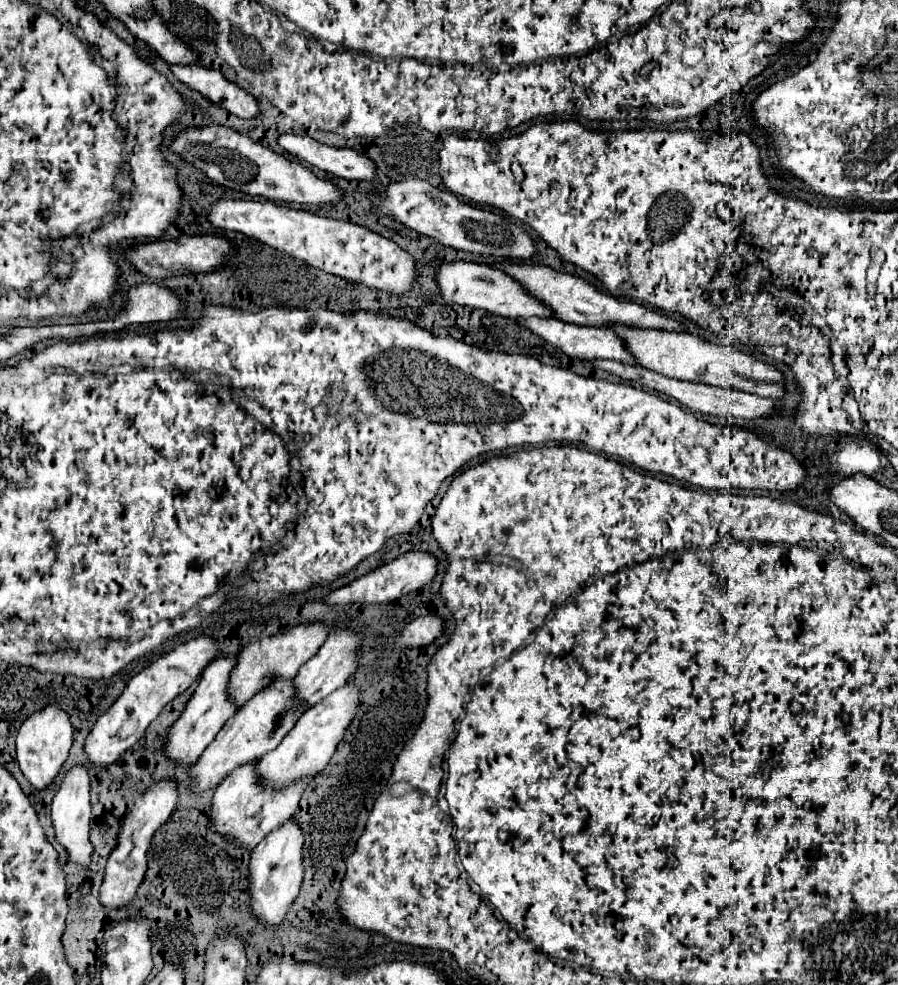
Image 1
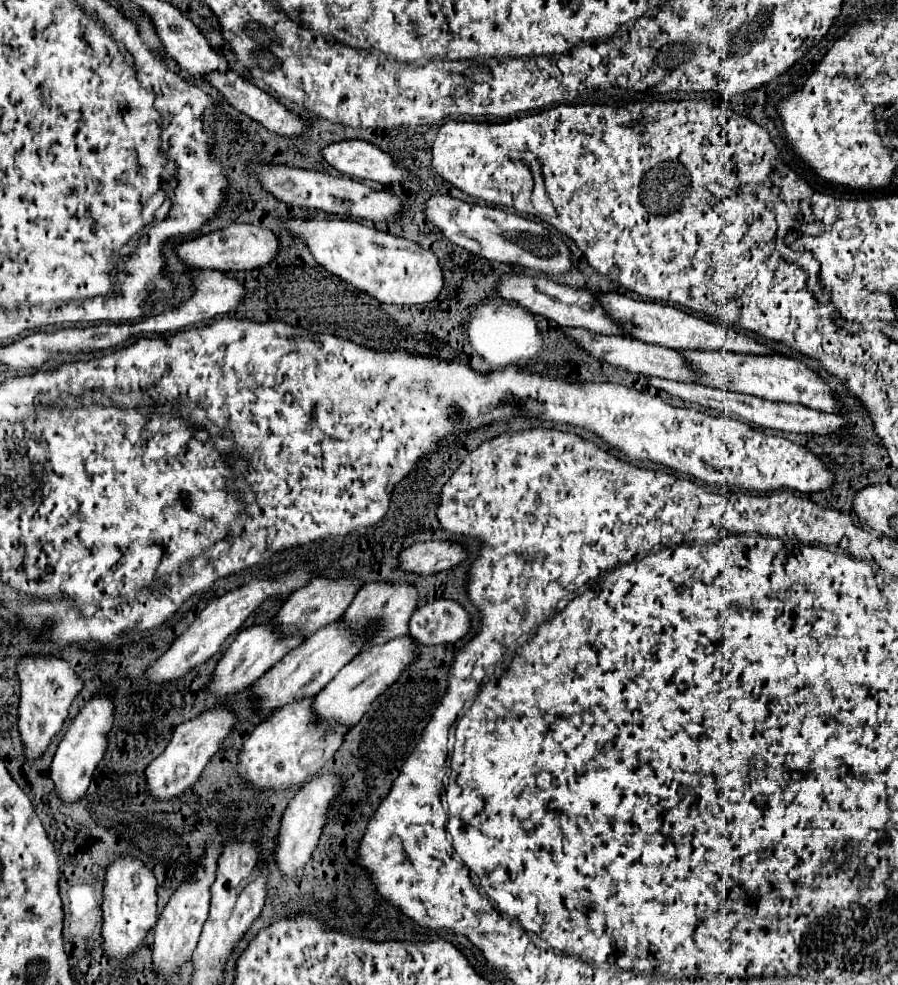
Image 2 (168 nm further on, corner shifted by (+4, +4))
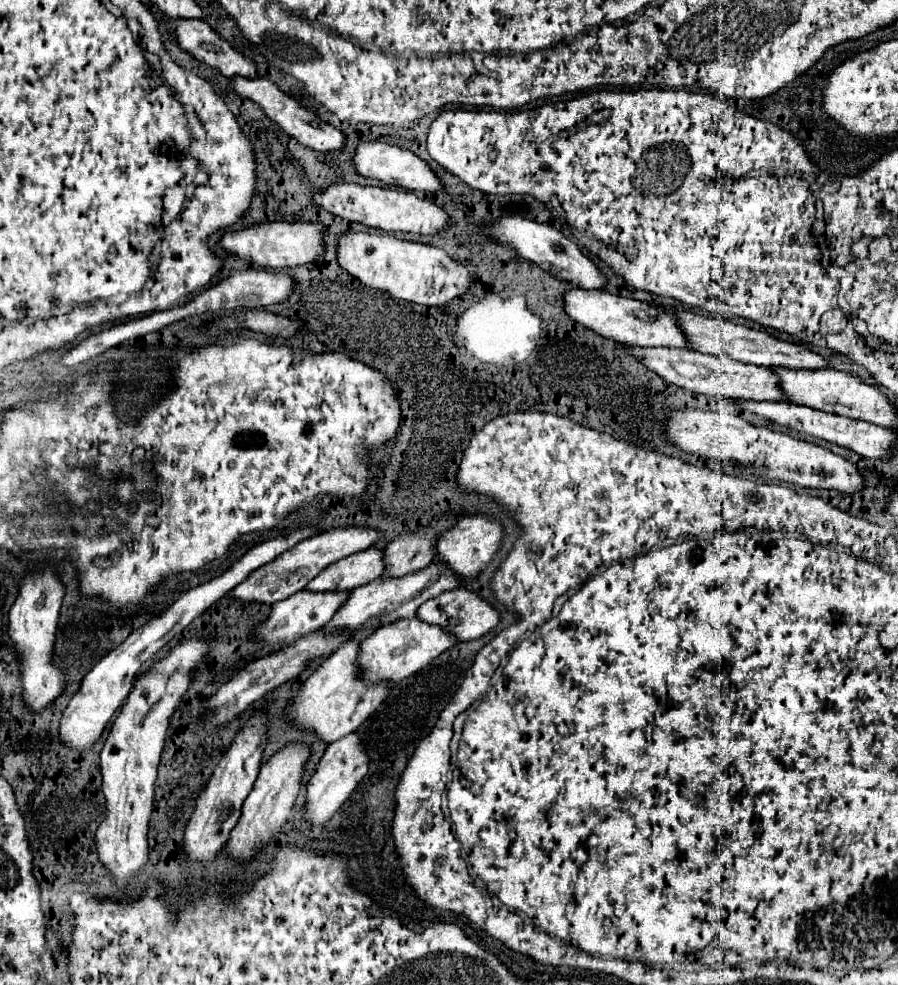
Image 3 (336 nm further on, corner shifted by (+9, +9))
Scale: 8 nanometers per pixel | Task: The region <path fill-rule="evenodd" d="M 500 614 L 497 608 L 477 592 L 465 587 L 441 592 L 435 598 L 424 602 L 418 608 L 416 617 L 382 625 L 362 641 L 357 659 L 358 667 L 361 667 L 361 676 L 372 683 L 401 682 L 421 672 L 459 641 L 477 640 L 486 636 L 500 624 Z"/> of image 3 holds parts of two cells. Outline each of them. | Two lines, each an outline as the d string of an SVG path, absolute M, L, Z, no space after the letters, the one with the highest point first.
M460 587L457 590L441 592L435 598L430 598L430 600L424 602L418 608L416 617L423 622L436 624L446 629L454 636L457 636L459 641L470 641L482 638L482 636L486 636L486 634L494 630L502 620L500 614L497 608L494 608L477 592Z
M417 617L397 620L377 628L361 643L358 656L358 667L361 667L363 679L372 683L392 682L398 683L405 680L438 659L442 653L449 651L458 644L457 636L436 624L429 624Z

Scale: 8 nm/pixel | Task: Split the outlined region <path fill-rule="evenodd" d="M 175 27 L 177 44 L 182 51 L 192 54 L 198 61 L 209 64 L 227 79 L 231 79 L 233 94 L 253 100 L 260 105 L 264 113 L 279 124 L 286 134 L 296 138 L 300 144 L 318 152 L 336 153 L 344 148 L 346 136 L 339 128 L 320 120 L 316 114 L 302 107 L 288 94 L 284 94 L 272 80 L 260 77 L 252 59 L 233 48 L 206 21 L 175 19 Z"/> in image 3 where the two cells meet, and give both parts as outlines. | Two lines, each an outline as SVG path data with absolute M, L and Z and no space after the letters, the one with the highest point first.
M175 19L175 27L177 34L177 44L182 51L192 54L198 61L209 64L213 68L219 70L227 79L234 77L246 79L260 79L256 64L246 56L243 52L238 51L229 44L228 41L220 37L218 32L215 32L214 27L211 27L206 21L191 19Z
M242 76L234 77L232 79L232 92L235 95L256 102L271 120L283 128L286 134L296 138L300 144L312 150L323 153L336 153L341 151L345 146L344 144L346 144L346 136L339 128L320 120L316 114L302 107L288 94L284 94L272 80L265 77L260 79L246 79Z

